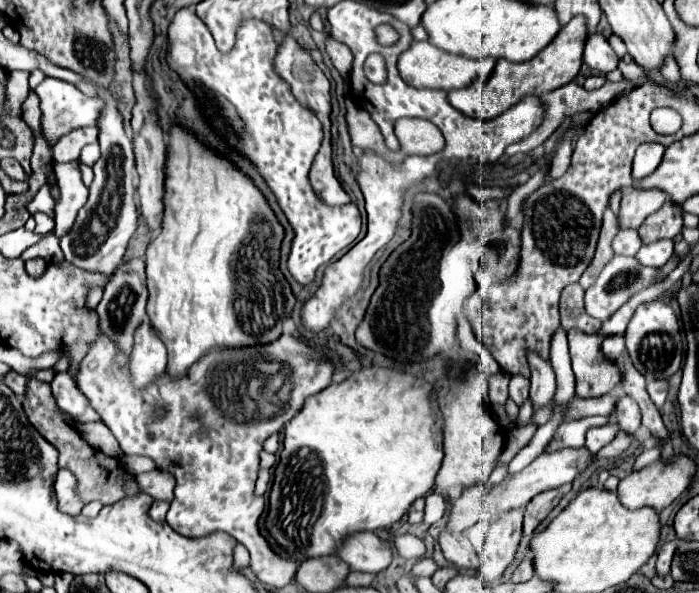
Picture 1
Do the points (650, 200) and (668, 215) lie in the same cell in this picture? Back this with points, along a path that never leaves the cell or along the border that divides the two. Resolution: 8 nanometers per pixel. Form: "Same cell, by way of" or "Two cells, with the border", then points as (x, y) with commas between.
Two cells, with the border (638, 229), (651, 214), (662, 208), (669, 198)

